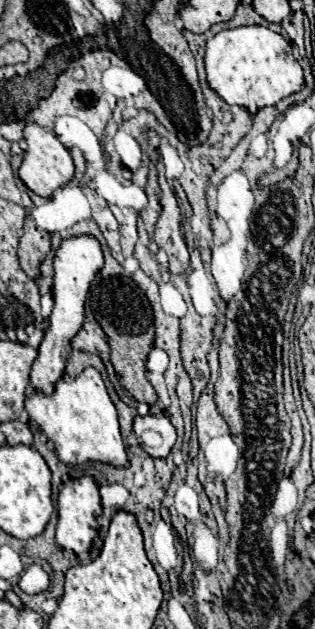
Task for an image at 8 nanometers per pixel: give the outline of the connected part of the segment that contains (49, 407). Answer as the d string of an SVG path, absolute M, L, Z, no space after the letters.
M94 367L84 369L74 379L58 379L54 393L44 395L34 391L24 401L24 409L32 421L38 423L42 433L54 443L54 449L64 463L80 465L86 461L102 461L112 465L128 465L126 447L118 429L116 407L106 393L106 385Z

